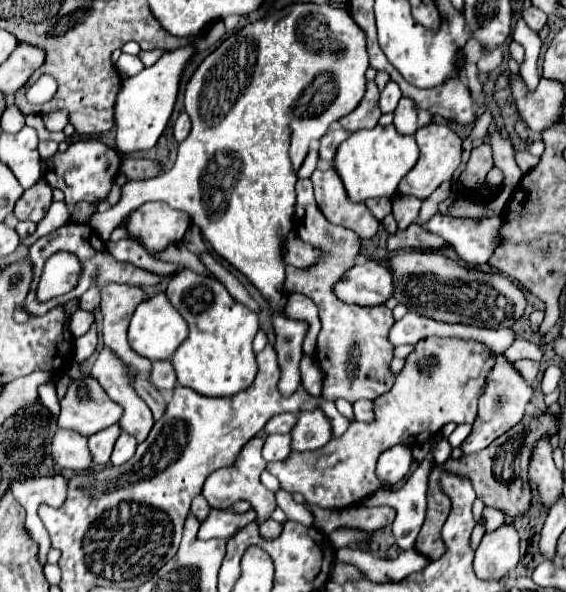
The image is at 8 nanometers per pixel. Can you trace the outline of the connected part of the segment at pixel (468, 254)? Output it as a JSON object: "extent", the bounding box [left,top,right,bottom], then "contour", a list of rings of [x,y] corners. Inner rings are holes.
{"extent":[427,215,501,267],"contour":[[[435,215],[427,227],[431,231],[437,231],[443,239],[449,239],[453,243],[455,253],[467,267],[483,267],[493,253],[493,247],[499,241],[495,237],[497,229],[501,225],[501,217],[483,219],[483,223],[475,225],[469,219],[451,217],[451,215]]]}

